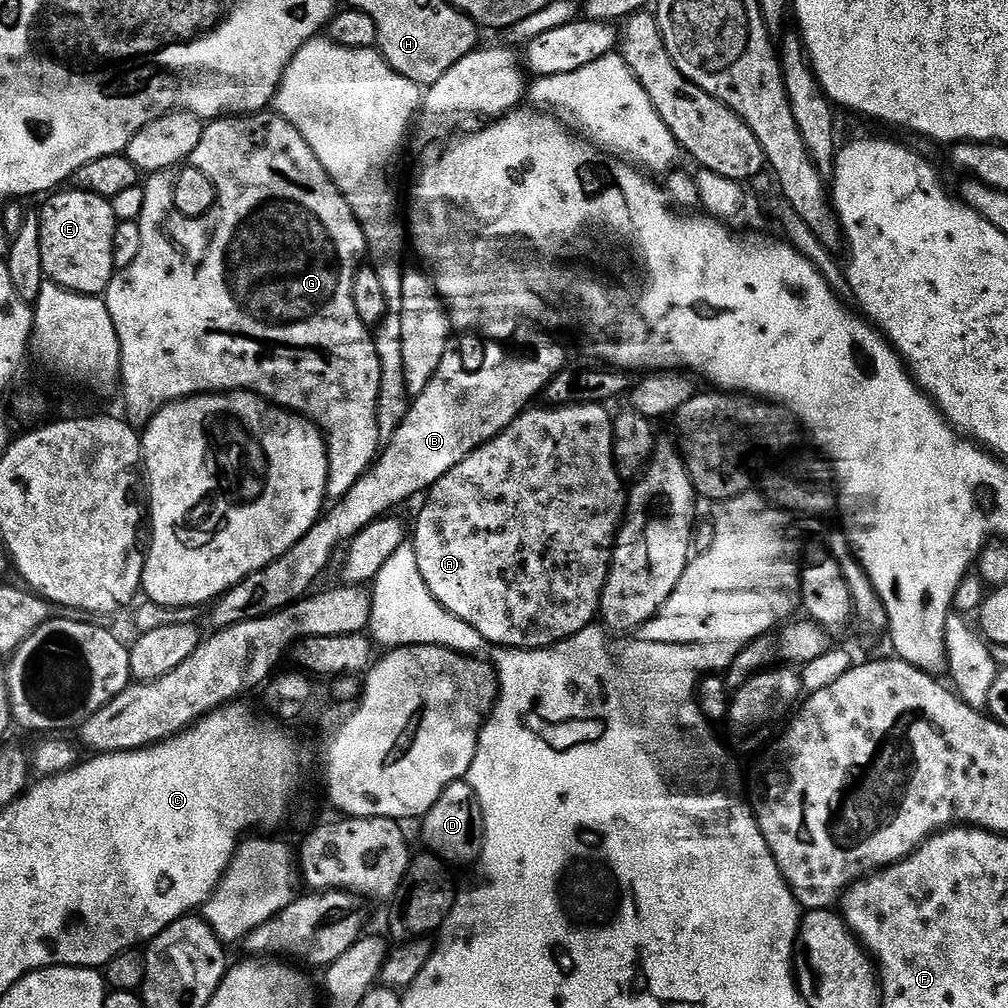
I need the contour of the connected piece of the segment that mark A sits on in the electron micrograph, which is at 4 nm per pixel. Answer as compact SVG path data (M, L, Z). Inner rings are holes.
M603 403L595 404L568 404L564 407L541 406L529 407L525 410L508 428L502 430L500 434L481 444L480 447L473 450L470 455L462 461L458 466L454 466L449 472L441 478L435 486L429 488L423 497L424 505L420 508L420 513L416 516L416 534L412 536L411 544L415 554L418 556L419 573L422 574L423 581L430 588L430 593L450 614L454 614L455 618L460 618L463 622L469 623L471 627L478 630L482 634L482 638L486 639L492 645L500 645L504 648L549 648L558 642L562 642L566 638L570 638L574 634L578 634L583 628L589 627L597 619L600 610L600 599L602 598L602 590L606 586L606 578L608 577L608 568L612 564L612 549L616 546L616 533L620 530L620 525L626 511L626 484L616 469L614 444L612 437L612 421L613 417L608 414L607 407Z

